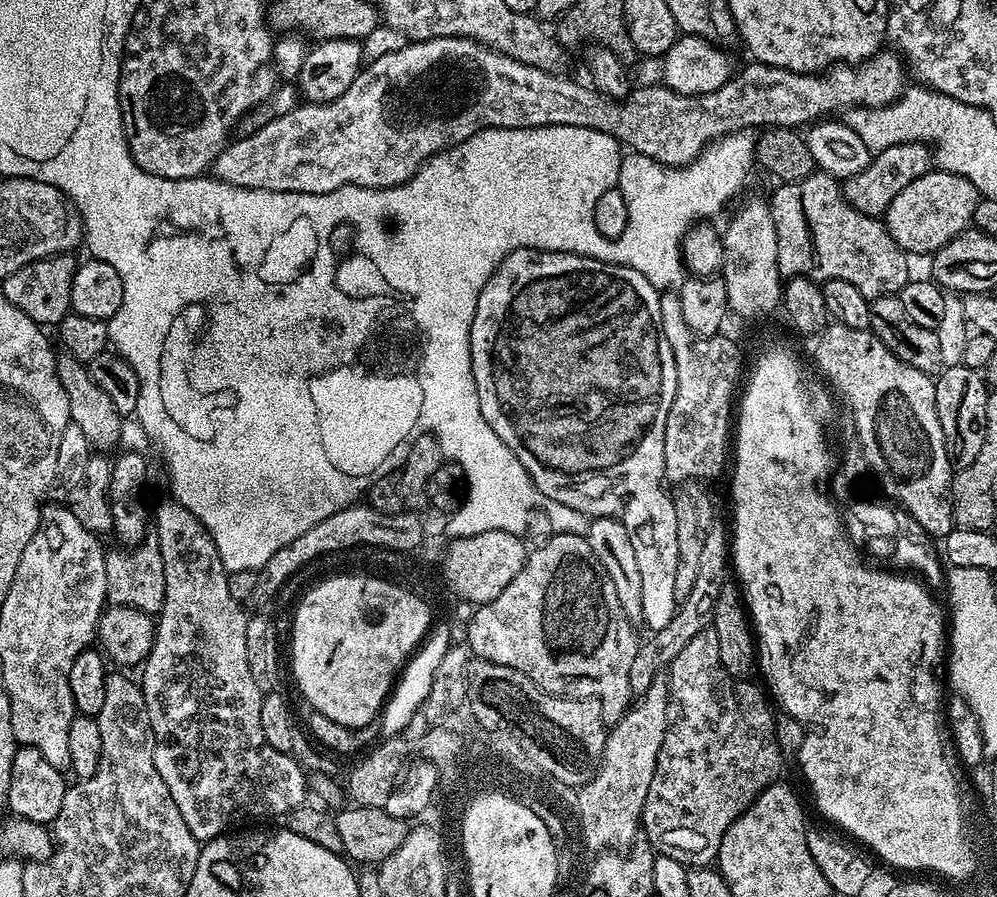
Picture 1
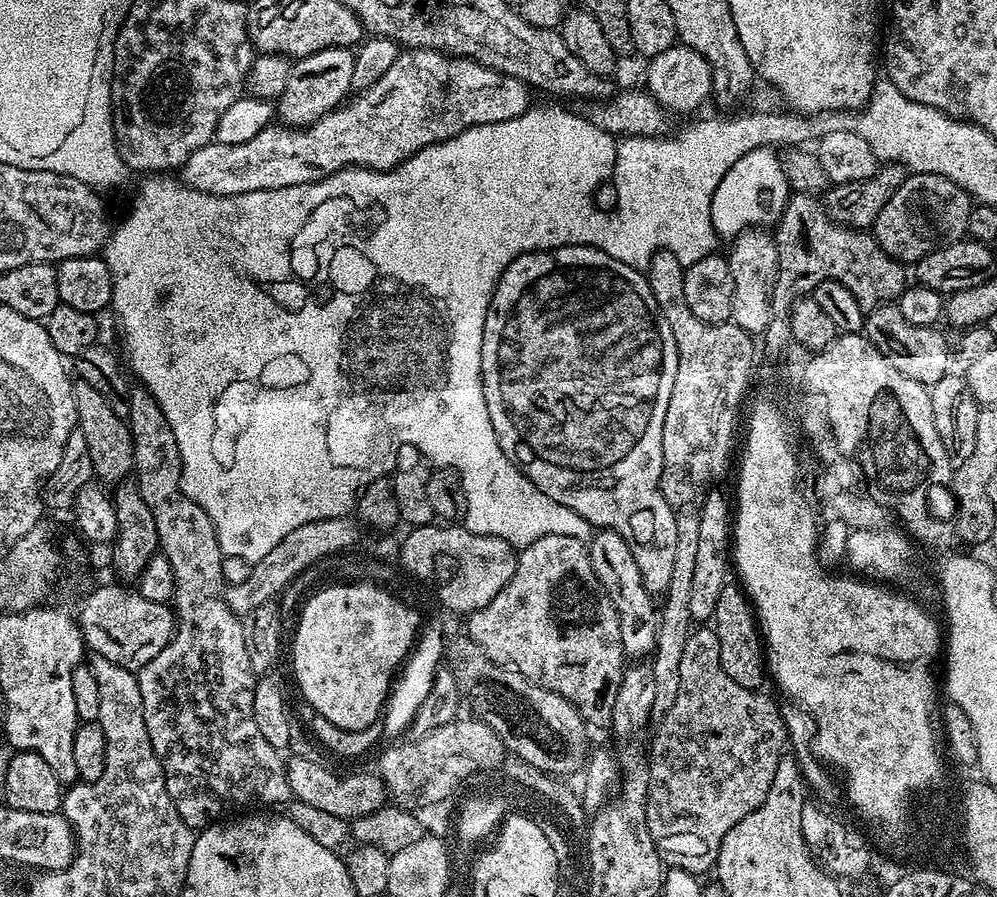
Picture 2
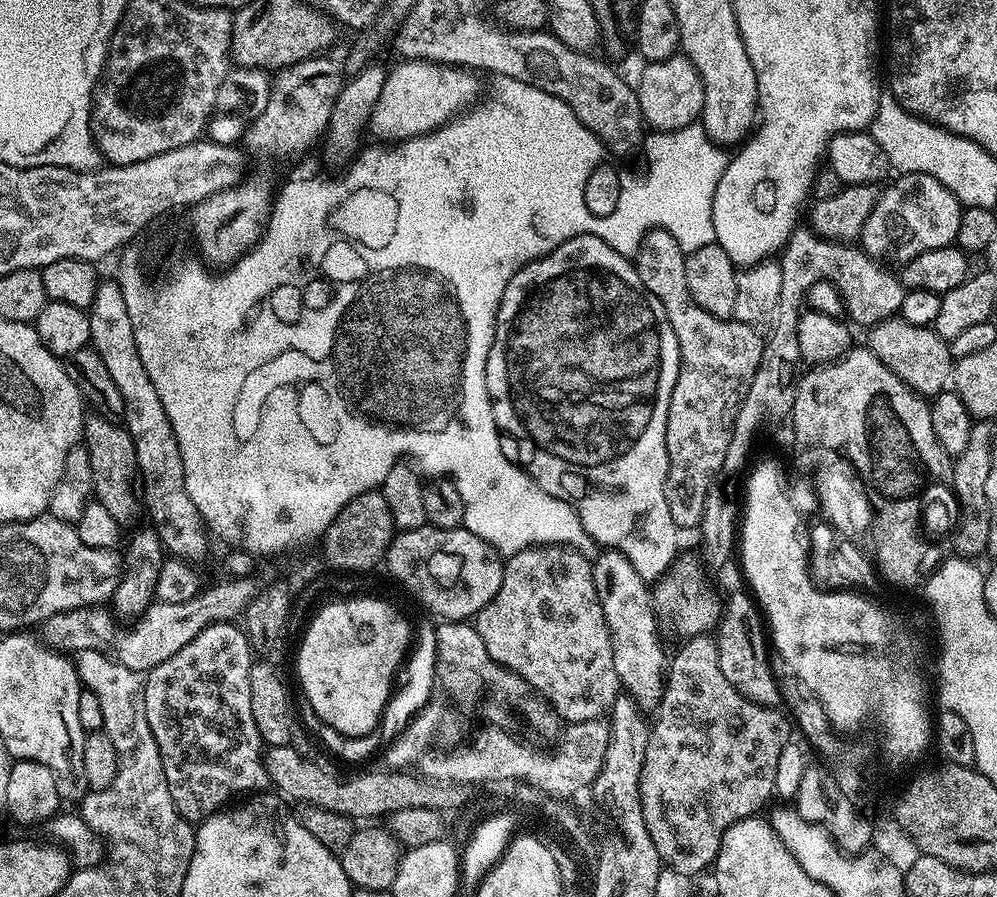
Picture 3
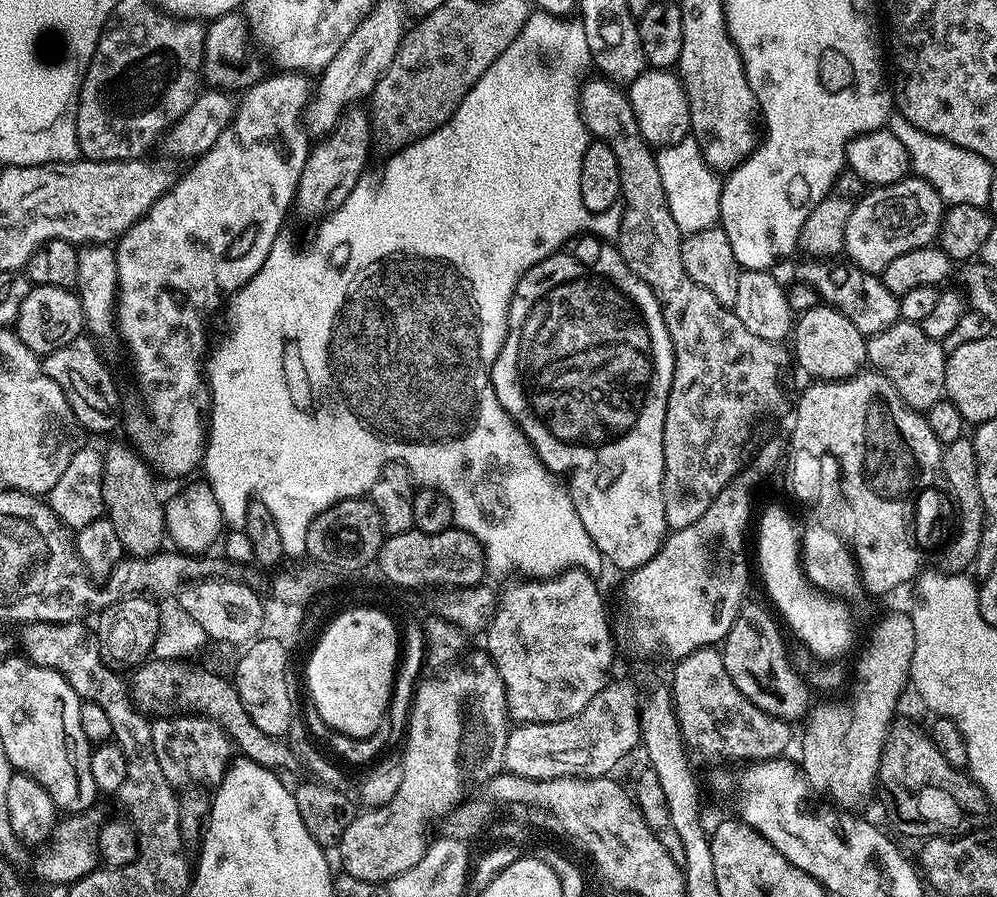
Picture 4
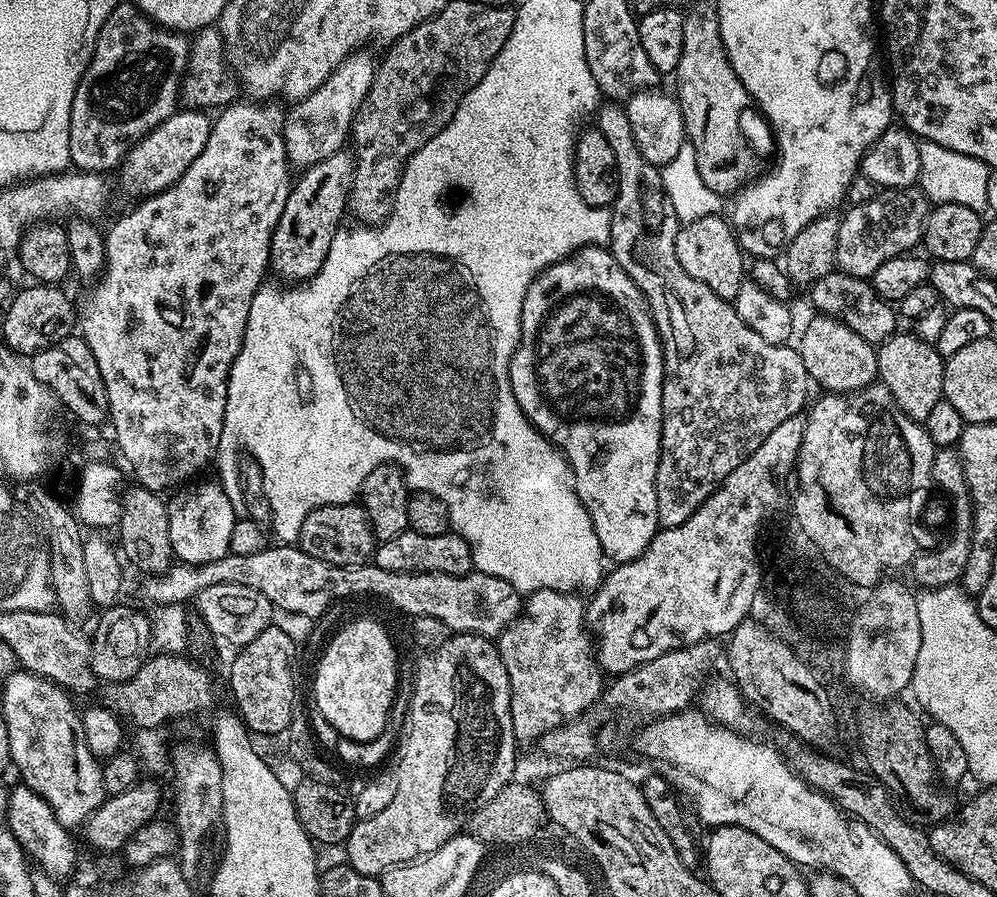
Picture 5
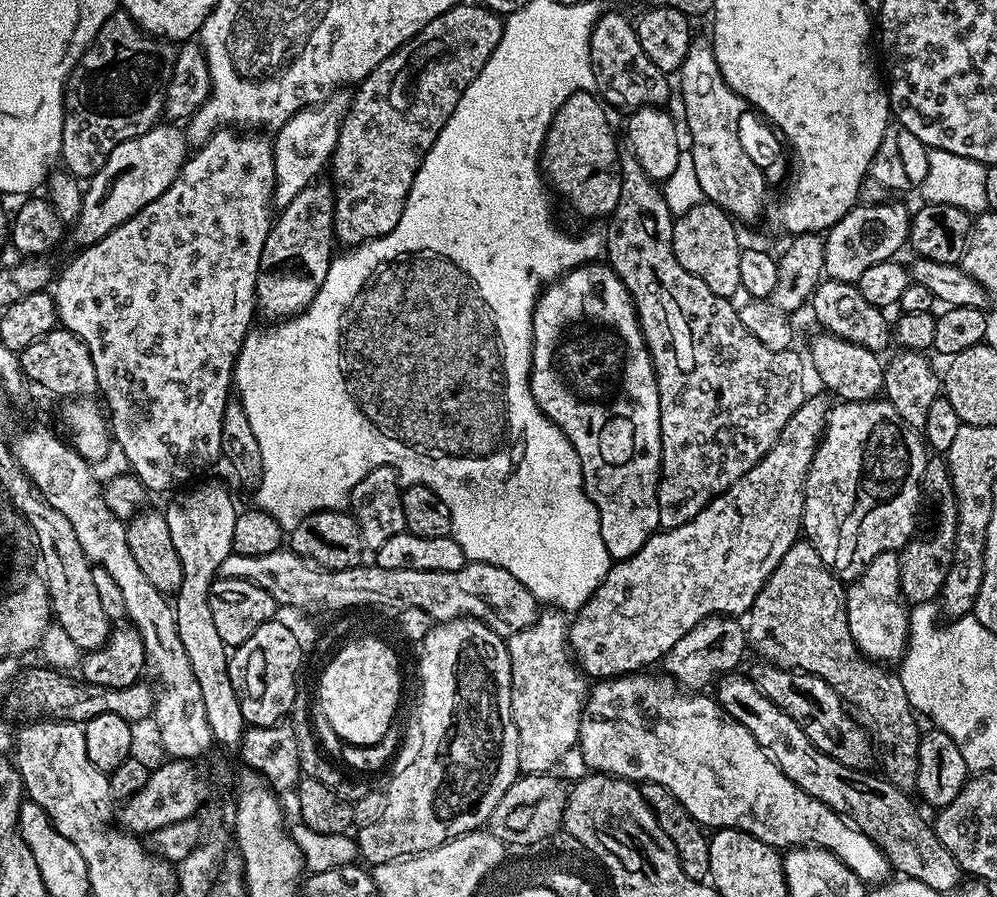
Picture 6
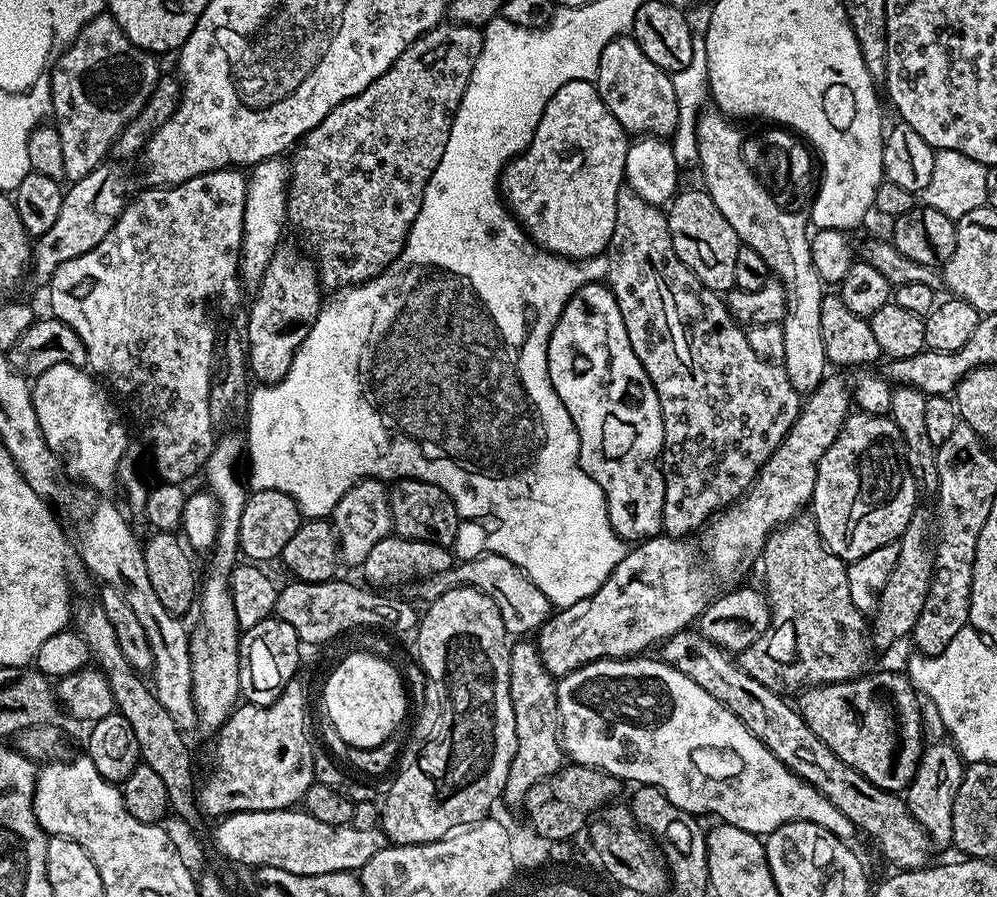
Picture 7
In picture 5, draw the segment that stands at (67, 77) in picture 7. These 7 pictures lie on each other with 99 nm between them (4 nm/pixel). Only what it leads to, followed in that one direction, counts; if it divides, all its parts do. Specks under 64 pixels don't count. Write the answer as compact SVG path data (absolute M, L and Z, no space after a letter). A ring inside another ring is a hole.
M122 2L110 10L102 30L98 30L94 54L78 82L70 110L70 158L79 171L108 174L111 168L119 169L128 151L177 111L180 83L188 69L189 47L185 33L153 24L135 3Z

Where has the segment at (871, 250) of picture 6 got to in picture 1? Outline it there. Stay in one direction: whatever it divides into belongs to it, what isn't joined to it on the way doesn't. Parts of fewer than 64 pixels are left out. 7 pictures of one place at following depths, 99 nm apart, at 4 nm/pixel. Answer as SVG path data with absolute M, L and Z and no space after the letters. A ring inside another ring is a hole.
M933 170L910 182L910 186L890 202L886 213L888 233L903 252L934 254L971 225L977 199L976 187L966 178Z

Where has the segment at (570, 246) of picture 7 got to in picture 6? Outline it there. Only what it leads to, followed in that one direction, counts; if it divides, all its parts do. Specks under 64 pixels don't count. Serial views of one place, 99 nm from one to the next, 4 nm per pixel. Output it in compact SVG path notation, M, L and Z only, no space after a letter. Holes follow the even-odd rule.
M576 92L570 98L566 98L566 102L562 102L562 106L554 114L552 124L548 127L548 133L544 139L543 175L550 181L555 195L557 197L559 197L558 195L564 196L565 202L580 216L608 218L618 206L620 152L618 147L616 148L616 136L612 133L612 124L608 121L607 114L609 115L605 105L593 93Z

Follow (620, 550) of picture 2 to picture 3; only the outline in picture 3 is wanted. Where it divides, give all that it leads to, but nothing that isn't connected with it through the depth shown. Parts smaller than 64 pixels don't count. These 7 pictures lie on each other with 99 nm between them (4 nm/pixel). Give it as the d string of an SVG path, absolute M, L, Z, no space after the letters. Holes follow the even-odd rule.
M603 551L593 563L592 577L598 591L599 604L610 634L614 670L621 689L636 701L642 710L657 709L665 686L666 656L658 640L655 605L649 583L641 578L621 552Z

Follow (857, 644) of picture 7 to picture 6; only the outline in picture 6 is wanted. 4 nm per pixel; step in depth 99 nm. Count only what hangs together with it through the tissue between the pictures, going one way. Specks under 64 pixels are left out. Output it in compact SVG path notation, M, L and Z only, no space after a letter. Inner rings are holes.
M797 542L794 546L790 546L790 550L786 550L782 562L778 562L778 566L770 574L767 587L768 616L756 616L746 624L746 636L751 647L753 644L757 654L767 663L785 670L809 672L812 676L822 678L827 684L832 685L832 689L844 699L845 705L851 706L857 713L861 712L861 716L858 716L859 723L863 727L864 724L868 727L869 734L876 739L876 744L880 747L883 775L896 788L911 793L916 786L922 728L916 725L917 713L910 698L906 698L906 690L899 675L895 671L887 672L884 669L887 667L862 655L860 647L854 642L848 625L846 588L840 577L824 565L822 558L818 558L811 542Z

